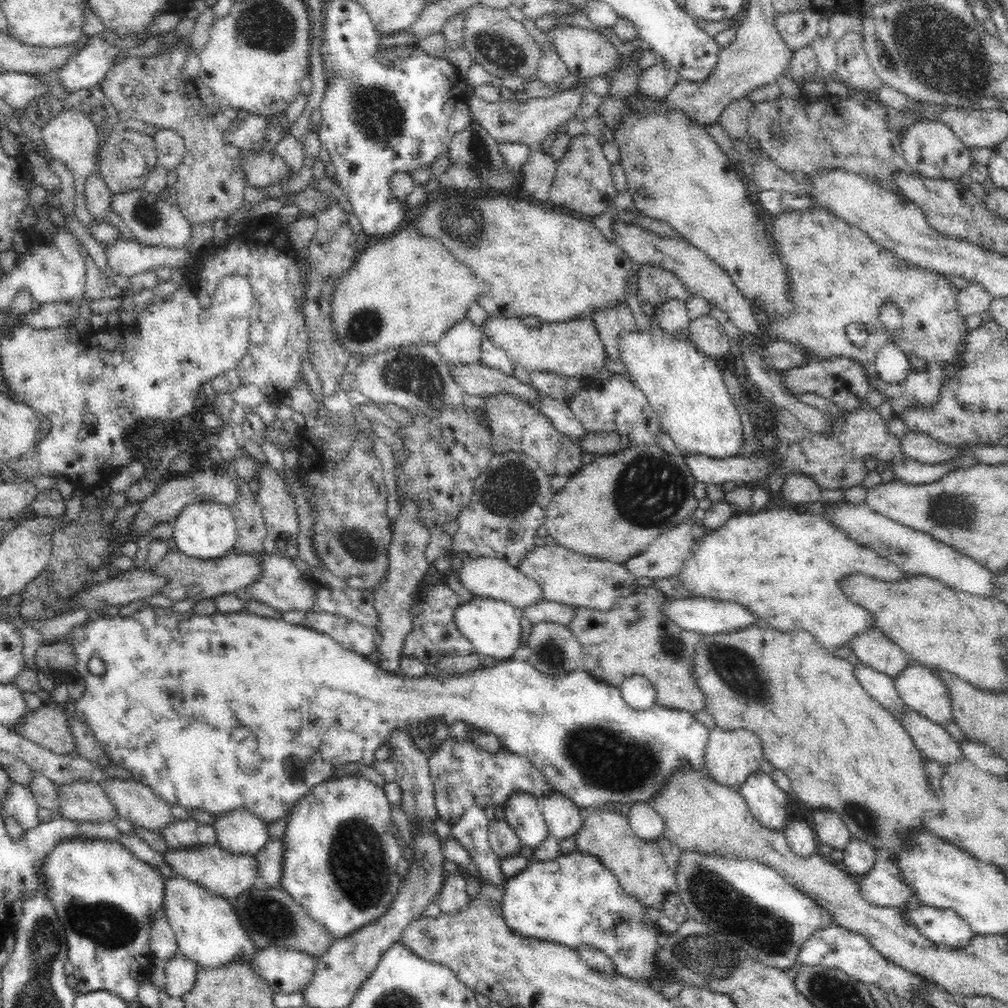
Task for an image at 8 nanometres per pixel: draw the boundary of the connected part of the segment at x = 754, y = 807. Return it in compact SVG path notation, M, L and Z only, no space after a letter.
M761 770L751 774L738 791L744 798L749 811L762 826L768 830L783 830L787 824L788 794L778 788L769 774Z

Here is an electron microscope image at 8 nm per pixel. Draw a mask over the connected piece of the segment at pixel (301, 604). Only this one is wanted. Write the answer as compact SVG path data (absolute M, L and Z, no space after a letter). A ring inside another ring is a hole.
M264 550L261 554L262 559L266 560L265 572L252 586L246 588L246 593L254 601L264 603L280 613L290 610L304 610L308 613L316 611L318 592L314 591L313 584L308 581L306 575L296 568L293 560L276 554L267 554Z

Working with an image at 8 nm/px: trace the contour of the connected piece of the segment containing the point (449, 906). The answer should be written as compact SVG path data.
M448 873L438 893L438 904L442 913L454 914L468 904L472 898L464 873Z

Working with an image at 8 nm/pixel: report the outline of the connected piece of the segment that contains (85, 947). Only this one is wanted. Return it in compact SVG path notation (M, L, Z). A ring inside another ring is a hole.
M76 837L66 839L59 842L43 860L42 874L45 874L46 882L49 885L49 898L52 898L54 910L57 911L58 918L65 930L66 946L68 961L74 966L74 972L71 975L74 980L76 990L80 993L89 993L94 991L108 991L123 998L126 1003L138 1002L137 992L143 982L150 981L149 964L154 955L149 945L149 936L152 932L153 917L164 914L164 898L165 898L165 878L163 878L155 867L147 862L136 858L130 850L119 842L106 839L82 839L76 840Z

